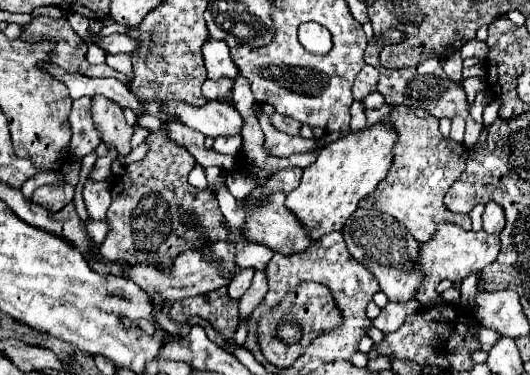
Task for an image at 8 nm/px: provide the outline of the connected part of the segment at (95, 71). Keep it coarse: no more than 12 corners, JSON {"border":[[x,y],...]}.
{"border":[[35,16],[21,26],[21,40],[55,40],[51,58],[89,78],[127,76],[85,60],[87,44],[65,18]]}

